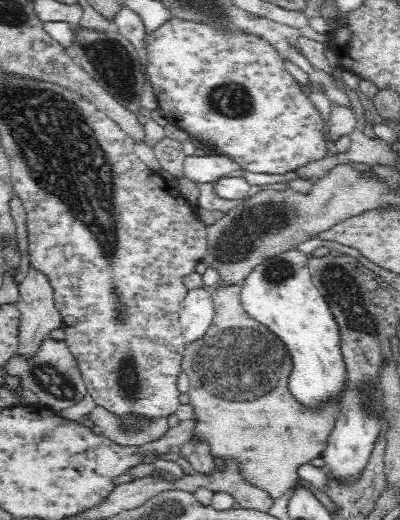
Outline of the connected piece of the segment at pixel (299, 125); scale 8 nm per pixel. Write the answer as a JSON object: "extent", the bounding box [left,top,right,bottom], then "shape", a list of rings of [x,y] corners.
{"extent":[142,17,333,173],"shape":[[[171,17],[165,18],[161,24],[157,24],[155,28],[145,30],[142,38],[142,55],[143,66],[147,78],[151,80],[151,84],[155,82],[155,86],[151,86],[157,94],[157,100],[160,108],[163,110],[167,119],[177,128],[181,128],[183,132],[188,132],[192,140],[202,142],[207,148],[218,153],[223,153],[235,159],[238,166],[243,170],[260,173],[280,173],[289,170],[295,170],[307,164],[312,160],[319,160],[329,152],[333,152],[331,143],[323,140],[320,136],[320,128],[322,127],[322,119],[317,113],[313,104],[309,101],[307,90],[300,86],[295,79],[284,69],[285,59],[283,59],[277,51],[269,46],[264,39],[247,34],[241,30],[233,32],[213,30],[207,25],[199,25],[199,22],[181,20],[181,18]]]}

